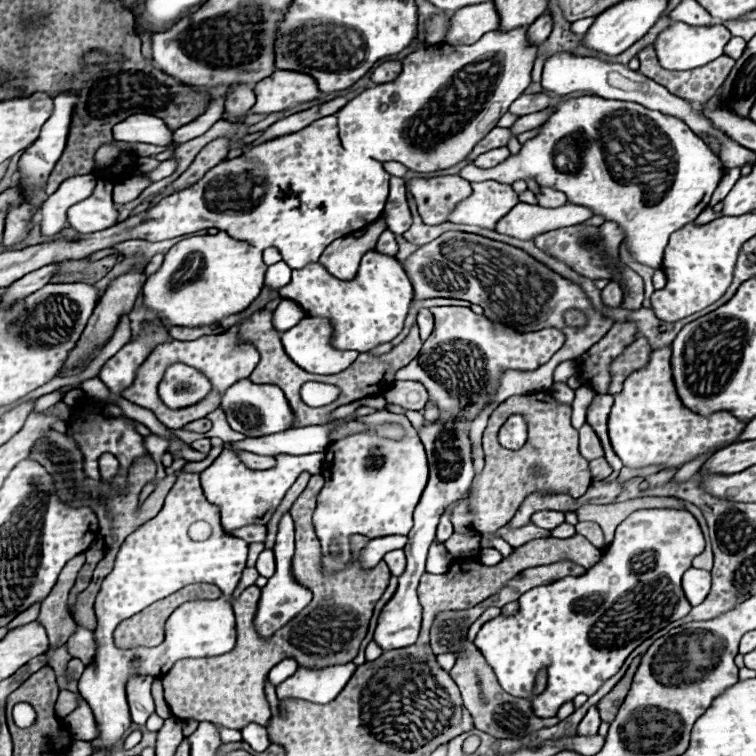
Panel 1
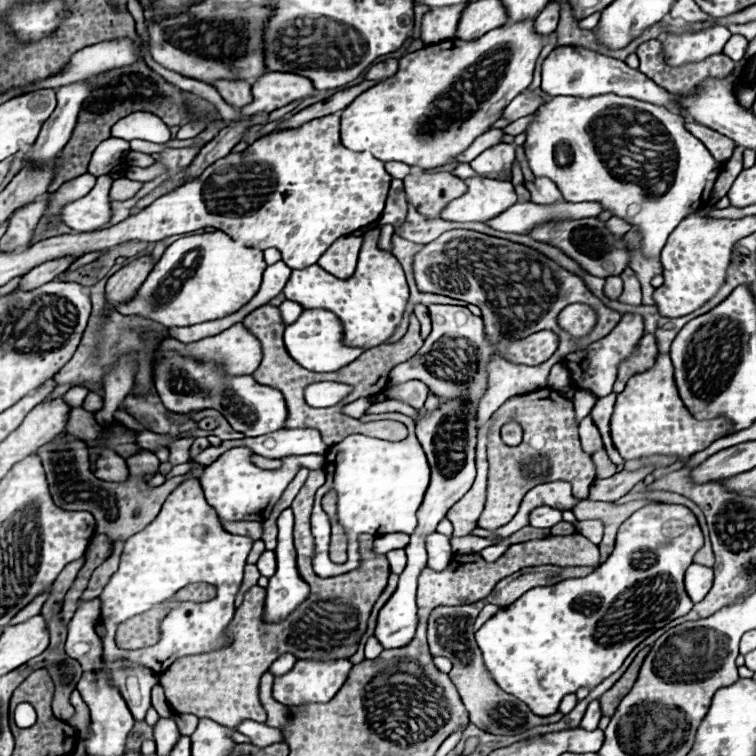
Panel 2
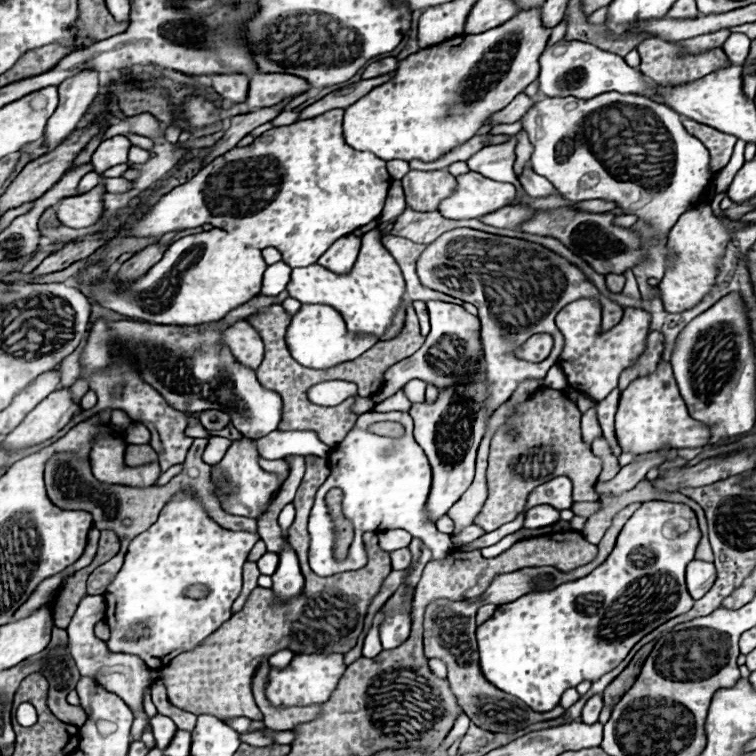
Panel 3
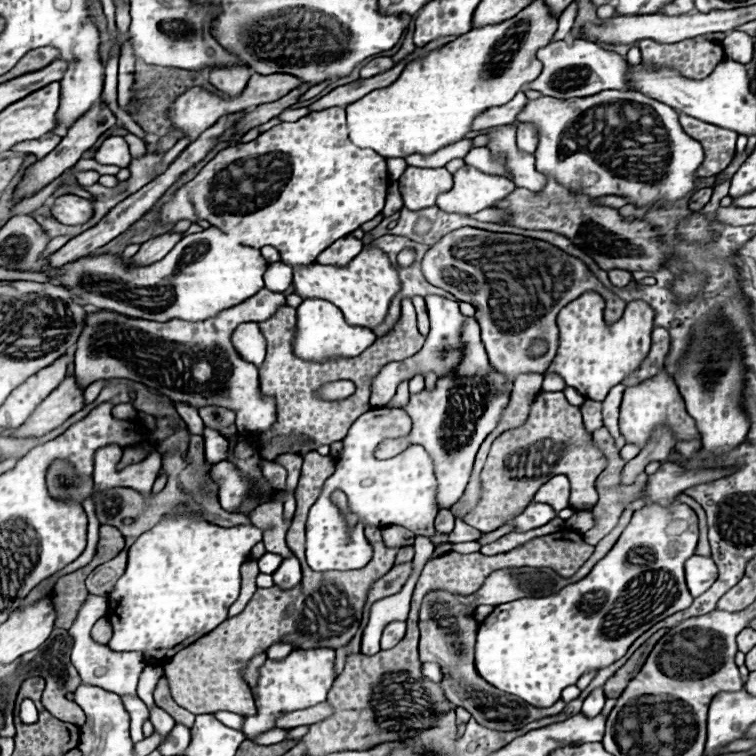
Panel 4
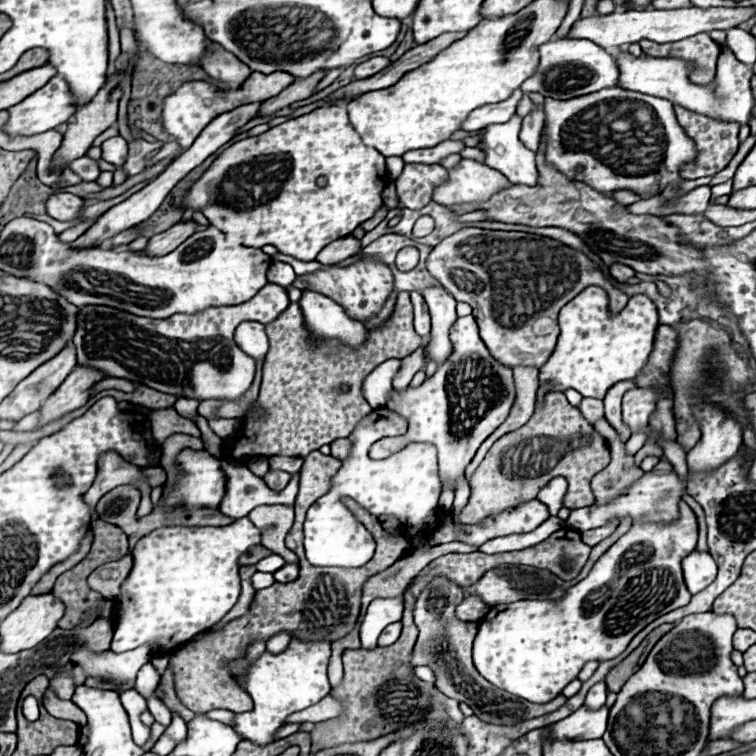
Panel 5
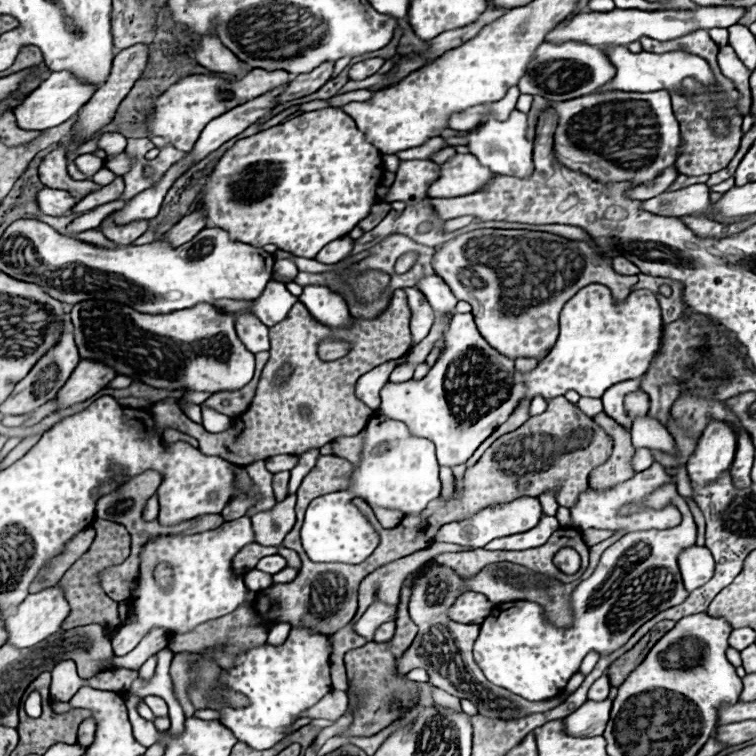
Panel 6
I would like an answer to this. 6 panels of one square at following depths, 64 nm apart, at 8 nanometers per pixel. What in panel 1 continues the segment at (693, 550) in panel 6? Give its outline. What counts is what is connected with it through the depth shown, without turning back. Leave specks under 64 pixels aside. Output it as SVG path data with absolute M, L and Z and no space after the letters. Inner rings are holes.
M688 568L682 576L682 588L684 588L684 594L688 598L688 602L692 606L696 604L702 604L704 598L708 596L710 592L710 584L712 584L712 578L710 578L710 572L708 570L700 570L700 568Z

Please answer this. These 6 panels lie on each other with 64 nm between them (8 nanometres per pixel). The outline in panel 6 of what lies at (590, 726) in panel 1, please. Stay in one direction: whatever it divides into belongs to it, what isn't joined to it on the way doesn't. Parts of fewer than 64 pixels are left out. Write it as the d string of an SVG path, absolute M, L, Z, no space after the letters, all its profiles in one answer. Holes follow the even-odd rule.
M602 674L588 690L588 698L590 700L604 700L604 696L608 696L610 692L610 680L608 680L608 674Z

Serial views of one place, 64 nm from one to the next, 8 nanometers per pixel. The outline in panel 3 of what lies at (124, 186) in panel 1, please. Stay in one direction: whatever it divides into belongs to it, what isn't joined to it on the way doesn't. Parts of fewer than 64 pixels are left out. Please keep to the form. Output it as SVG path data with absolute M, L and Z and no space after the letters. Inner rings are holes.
M104 178L102 180L108 192L128 192L130 190L130 182L128 180L120 180L120 178Z

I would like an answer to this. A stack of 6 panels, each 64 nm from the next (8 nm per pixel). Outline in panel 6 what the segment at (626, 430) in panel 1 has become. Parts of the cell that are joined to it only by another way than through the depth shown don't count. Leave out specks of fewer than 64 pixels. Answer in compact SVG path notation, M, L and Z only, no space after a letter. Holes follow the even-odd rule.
M640 390L640 392L632 392L626 396L626 410L628 410L630 418L648 414L648 408L650 408L650 398L646 392Z

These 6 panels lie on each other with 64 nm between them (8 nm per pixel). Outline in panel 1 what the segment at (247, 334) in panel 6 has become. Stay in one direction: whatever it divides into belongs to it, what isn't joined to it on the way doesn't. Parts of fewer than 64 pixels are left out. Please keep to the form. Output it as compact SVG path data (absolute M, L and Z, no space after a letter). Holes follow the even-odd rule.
M232 326L228 328L226 332L222 334L216 334L216 336L202 336L198 340L192 340L192 342L180 342L180 340L172 340L172 342L164 342L160 344L148 358L146 362L138 368L136 372L136 380L134 384L124 390L124 398L138 404L138 406L144 406L144 408L150 408L156 418L168 426L168 428L182 428L186 426L188 422L194 422L198 418L206 418L208 412L216 410L218 408L218 402L220 402L220 392L224 392L228 386L234 384L234 380L242 380L242 378L248 378L252 374L252 370L258 366L258 360L260 360L260 354L256 350L254 344L250 342L242 342L238 338L238 332L240 328L238 326ZM174 362L184 362L188 366L194 366L194 368L200 368L214 384L214 390L212 390L212 396L208 396L208 400L204 400L204 404L196 404L192 408L182 408L182 410L170 410L170 408L164 408L164 404L160 404L160 398L158 398L158 384L164 376L164 368L168 368L168 364L174 364Z

